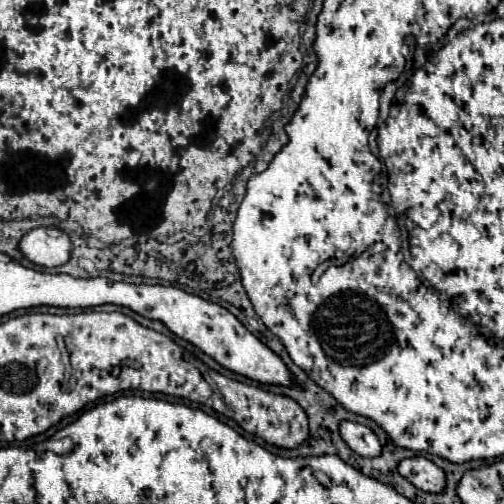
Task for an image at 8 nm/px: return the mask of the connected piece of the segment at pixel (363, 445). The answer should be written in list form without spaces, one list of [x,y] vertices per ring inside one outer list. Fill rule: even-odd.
[[[341,421],[339,433],[341,433],[341,439],[351,447],[351,451],[355,451],[361,457],[377,457],[381,453],[381,443],[377,435],[361,423]]]

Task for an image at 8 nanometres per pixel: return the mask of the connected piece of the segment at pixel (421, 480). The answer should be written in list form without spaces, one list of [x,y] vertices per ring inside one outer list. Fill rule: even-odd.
[[[425,457],[403,459],[399,463],[399,475],[403,475],[417,489],[427,493],[439,493],[445,487],[445,473]]]

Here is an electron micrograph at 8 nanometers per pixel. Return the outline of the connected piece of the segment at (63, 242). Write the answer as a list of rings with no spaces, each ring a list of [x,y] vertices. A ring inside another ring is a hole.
[[[37,227],[19,241],[19,251],[35,265],[57,267],[69,259],[69,235],[57,227]]]

